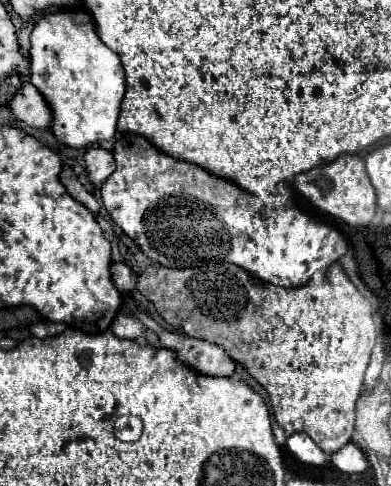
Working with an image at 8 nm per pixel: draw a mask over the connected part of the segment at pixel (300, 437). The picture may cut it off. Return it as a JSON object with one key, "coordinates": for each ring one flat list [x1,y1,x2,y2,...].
{"coordinates":[[297,432,297,434,289,436,285,440,285,446,295,456,295,460,299,460,303,464,309,464,309,466,323,466,331,460,331,456,321,452,319,446,303,432]]}

